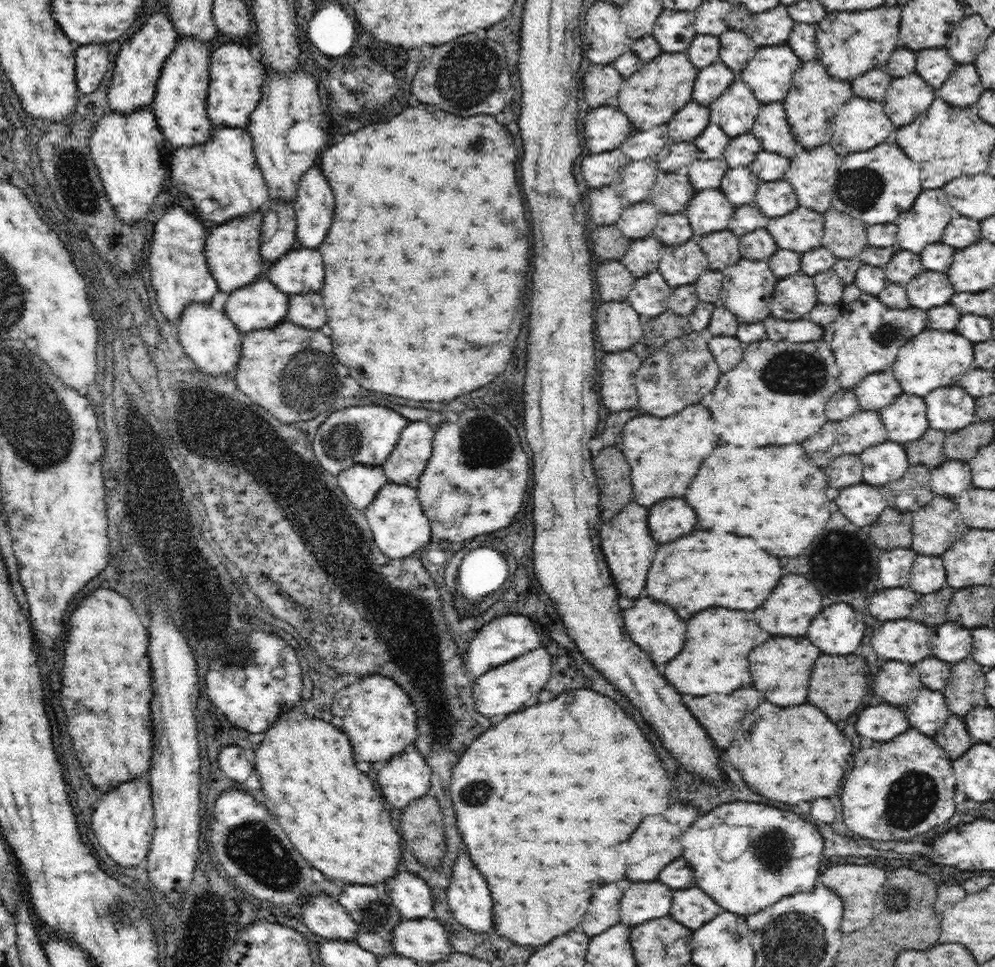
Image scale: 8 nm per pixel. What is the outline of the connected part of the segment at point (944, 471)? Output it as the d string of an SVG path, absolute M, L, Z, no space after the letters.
M946 459L939 467L931 469L930 484L933 494L956 498L972 486L971 466L967 461Z

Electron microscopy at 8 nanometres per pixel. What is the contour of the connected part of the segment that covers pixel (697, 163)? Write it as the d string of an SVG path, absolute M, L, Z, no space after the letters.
M698 158L686 166L686 173L692 186L701 191L704 189L718 189L724 174L730 167L723 158L704 160Z

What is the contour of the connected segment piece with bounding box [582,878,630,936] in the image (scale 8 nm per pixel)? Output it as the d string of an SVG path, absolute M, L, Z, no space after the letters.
M624 878L620 882L606 884L594 892L590 908L582 920L582 928L588 936L596 936L620 922L620 914L618 914L620 900L628 886L630 886L630 880Z

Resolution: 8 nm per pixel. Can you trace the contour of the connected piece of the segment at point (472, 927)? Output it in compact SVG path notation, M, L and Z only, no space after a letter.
M466 846L462 850L464 852L458 854L452 869L447 890L448 904L450 904L450 910L454 914L456 922L462 926L462 930L466 934L468 932L482 934L488 932L488 928L492 928L492 918L494 918L492 908L494 908L494 904L492 904L492 896L490 896L490 890L486 886L484 876L478 872L478 868L474 866L474 862L470 860L470 856L466 852Z

